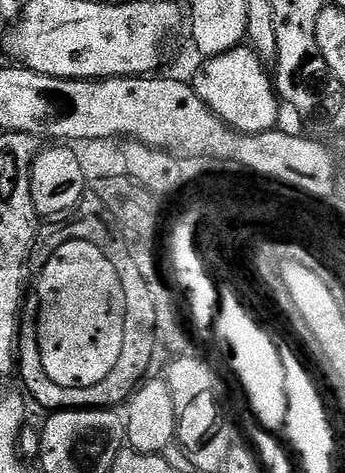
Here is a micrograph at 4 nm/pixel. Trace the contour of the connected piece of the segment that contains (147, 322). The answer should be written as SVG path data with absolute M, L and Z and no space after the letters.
M141 282L141 290L129 290L129 298L125 301L125 319L123 320L123 349L119 351L119 361L115 368L107 372L99 384L95 384L89 390L72 390L63 388L47 376L43 368L43 356L39 352L37 342L25 342L25 346L17 346L16 373L21 374L21 382L25 385L24 393L37 406L42 406L45 412L58 410L108 410L121 408L128 403L129 399L142 382L148 379L148 368L151 360L154 360L155 347L155 303L151 296L149 285Z

